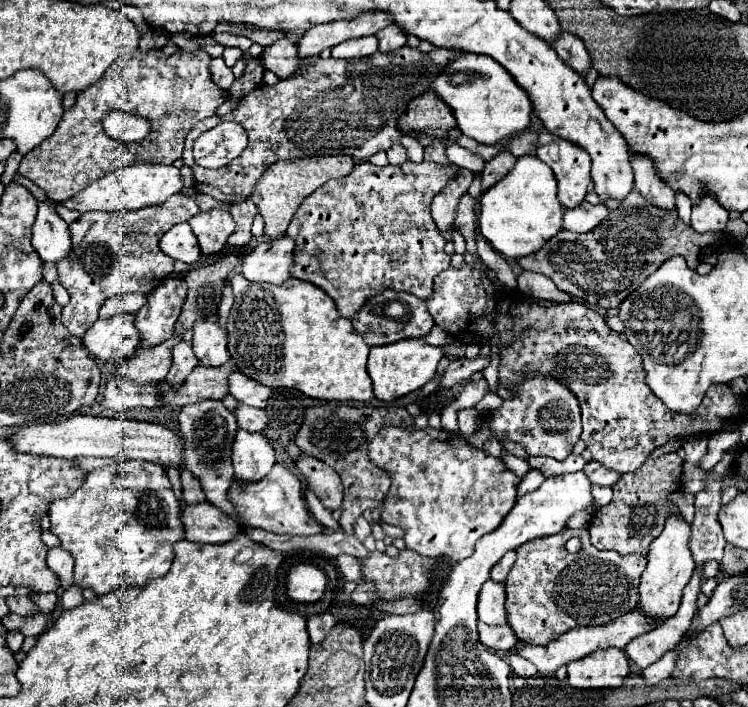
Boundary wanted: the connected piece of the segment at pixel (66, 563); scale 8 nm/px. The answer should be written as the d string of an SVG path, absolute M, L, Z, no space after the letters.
M60 547L48 549L48 557L46 557L48 567L60 577L62 587L68 589L72 585L72 567L74 567L74 559L70 559L66 555L66 551L62 551Z

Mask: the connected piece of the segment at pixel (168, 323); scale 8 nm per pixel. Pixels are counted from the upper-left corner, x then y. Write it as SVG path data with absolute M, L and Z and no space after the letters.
M182 277L164 279L152 293L148 293L146 307L136 313L136 327L142 335L140 347L154 347L174 333L174 323L186 301L188 285Z

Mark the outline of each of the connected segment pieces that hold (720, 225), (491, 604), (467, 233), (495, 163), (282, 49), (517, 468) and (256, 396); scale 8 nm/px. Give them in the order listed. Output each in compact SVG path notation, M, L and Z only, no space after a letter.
M702 193L698 201L692 203L690 225L692 229L706 233L706 231L722 231L728 221L728 211L718 203L712 193Z
M486 581L480 595L478 595L478 619L488 623L488 625L506 625L508 615L504 609L506 593L504 593L504 583L494 583Z
M466 193L460 197L460 203L458 203L458 209L456 209L456 229L464 235L466 239L466 249L478 257L476 253L476 243L474 243L474 231L476 231L476 201Z
M502 149L496 157L492 157L482 171L482 191L498 183L498 179L502 179L514 167L514 163L516 163L516 157L508 149Z
M280 39L270 47L264 47L262 61L278 79L290 79L304 69L304 59L298 57L298 47L288 39Z
M504 453L504 457L502 457L502 461L506 463L506 467L514 473L514 475L518 475L520 479L530 471L530 465L528 465L528 461L524 461L524 459L518 459L518 457L514 457L514 455L510 455L510 453Z
M234 369L228 377L228 387L230 387L230 393L240 401L240 403L246 403L246 405L252 405L252 407L266 407L266 401L270 397L270 389L260 385L258 381L254 379L248 379L242 371Z

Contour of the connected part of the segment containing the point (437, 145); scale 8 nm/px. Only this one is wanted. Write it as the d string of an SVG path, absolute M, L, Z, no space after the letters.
M432 139L432 143L424 147L424 159L434 161L438 165L452 165L446 155L446 141L444 139Z

